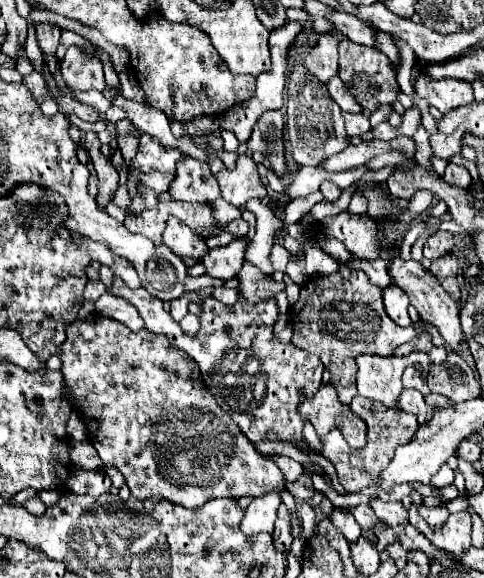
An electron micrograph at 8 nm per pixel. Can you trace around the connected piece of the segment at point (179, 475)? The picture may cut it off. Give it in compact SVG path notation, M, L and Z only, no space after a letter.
M92 313L84 319L84 322L74 322L66 328L66 342L60 348L60 360L62 360L62 374L66 380L66 386L70 388L72 396L74 396L74 408L82 416L82 420L88 428L92 446L98 450L98 456L102 458L104 464L116 466L124 474L126 484L134 498L142 500L142 498L150 498L150 496L162 496L162 498L170 500L172 504L180 504L184 508L198 508L218 496L238 500L238 498L256 498L256 496L262 496L264 492L282 494L286 490L286 478L280 472L280 468L274 462L270 462L264 454L260 454L250 440L246 440L246 436L240 432L240 428L230 420L230 416L216 404L214 396L204 388L198 364L194 360L190 360L190 356L186 356L182 350L174 348L166 336L158 336L158 334L152 334L146 330L132 332L118 320Z

